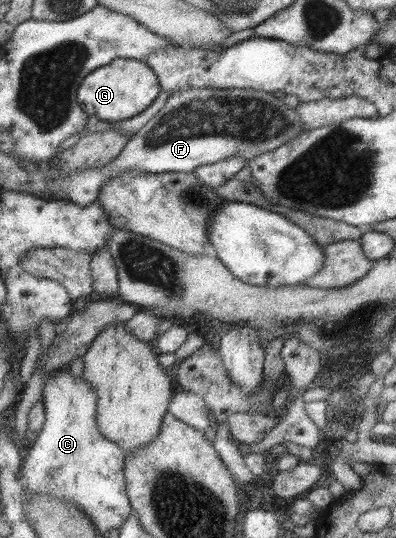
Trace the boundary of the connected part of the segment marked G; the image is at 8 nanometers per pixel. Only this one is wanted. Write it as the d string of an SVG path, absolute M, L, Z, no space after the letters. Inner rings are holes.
M115 58L83 78L76 91L76 101L88 116L117 122L143 112L159 96L160 90L156 75L147 63L131 58Z

